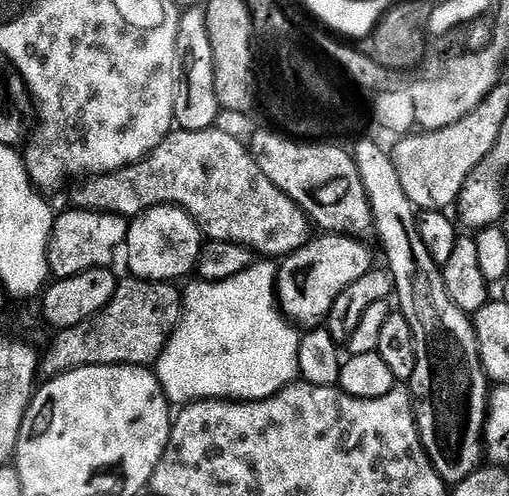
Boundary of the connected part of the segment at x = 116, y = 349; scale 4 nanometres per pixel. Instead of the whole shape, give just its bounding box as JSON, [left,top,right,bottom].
[43,281,183,376]

